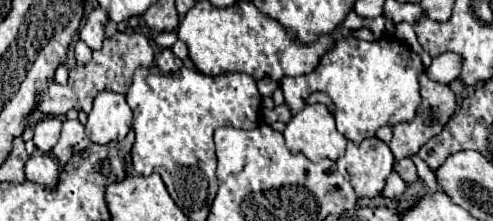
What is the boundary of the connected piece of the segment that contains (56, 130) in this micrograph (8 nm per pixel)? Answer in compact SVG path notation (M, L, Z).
M45 116L35 126L33 142L35 142L35 146L37 146L39 152L49 154L53 150L53 146L57 144L59 134L61 134L61 120L57 116Z

